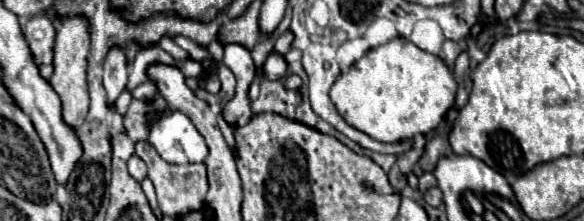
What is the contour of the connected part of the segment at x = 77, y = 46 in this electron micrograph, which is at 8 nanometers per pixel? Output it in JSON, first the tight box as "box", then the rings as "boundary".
{"box":[50,18,90,128],"boundary":[[[66,18],[56,26],[56,46],[54,46],[54,74],[50,76],[50,86],[62,100],[64,122],[72,128],[80,128],[88,114],[88,84],[86,84],[86,56],[90,48],[88,22],[84,18]]]}

